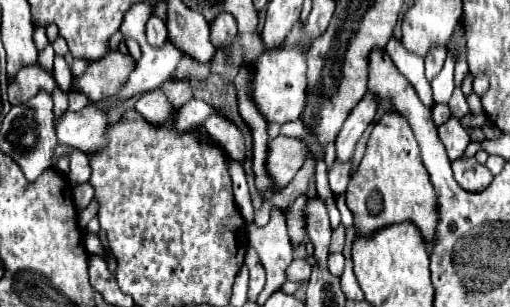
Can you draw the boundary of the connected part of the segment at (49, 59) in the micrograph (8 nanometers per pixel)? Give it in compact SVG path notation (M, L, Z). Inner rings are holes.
M49 43L43 51L39 53L38 56L38 63L43 67L44 69L48 71L53 70L53 63L54 63L55 53L53 51L52 44Z

